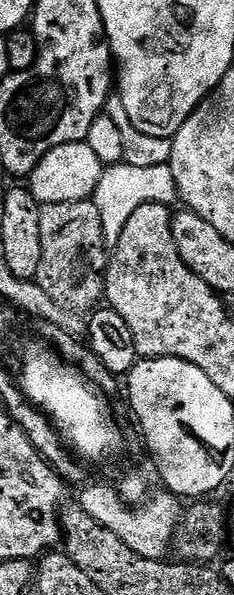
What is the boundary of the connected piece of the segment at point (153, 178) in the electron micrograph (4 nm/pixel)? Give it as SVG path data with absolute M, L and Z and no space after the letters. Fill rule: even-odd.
M124 162L106 167L101 173L99 186L92 194L92 202L99 210L99 218L103 220L103 234L106 245L119 242L119 234L123 234L123 226L127 226L127 218L139 210L144 204L164 204L173 206L178 203L175 178L168 164L152 167L136 167Z

